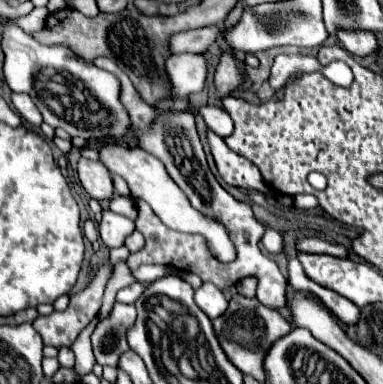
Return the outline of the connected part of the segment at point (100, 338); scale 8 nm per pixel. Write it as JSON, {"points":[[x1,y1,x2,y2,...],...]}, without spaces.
{"points":[[114,303,114,309,110,311,108,317,104,317,94,333,92,333,92,349,96,363,100,365,118,365,118,359,122,353,126,353,128,341,126,333,134,325,137,311,134,304]]}

